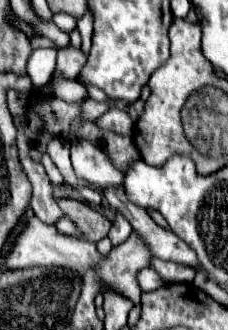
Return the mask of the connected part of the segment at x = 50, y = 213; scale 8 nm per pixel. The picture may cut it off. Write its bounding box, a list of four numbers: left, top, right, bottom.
[18,128,66,224]

